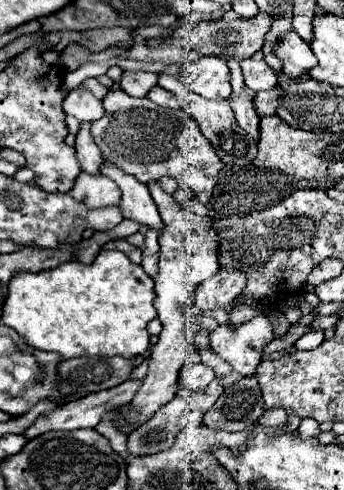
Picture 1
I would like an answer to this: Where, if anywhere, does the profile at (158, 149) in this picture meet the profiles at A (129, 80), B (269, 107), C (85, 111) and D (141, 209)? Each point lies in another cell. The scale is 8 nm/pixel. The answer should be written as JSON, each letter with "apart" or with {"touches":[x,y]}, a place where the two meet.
{"A":{"touches":[131,95]},"B":"apart","C":{"touches":[104,112]},"D":{"touches":[125,172]}}

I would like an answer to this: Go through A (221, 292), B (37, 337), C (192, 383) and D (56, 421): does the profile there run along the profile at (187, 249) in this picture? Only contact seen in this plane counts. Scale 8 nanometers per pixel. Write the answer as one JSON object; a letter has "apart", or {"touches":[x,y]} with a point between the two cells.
{"A":{"touches":[203,281]},"B":{"touches":[154,298]},"C":{"touches":[179,375]},"D":{"touches":[135,393]}}

